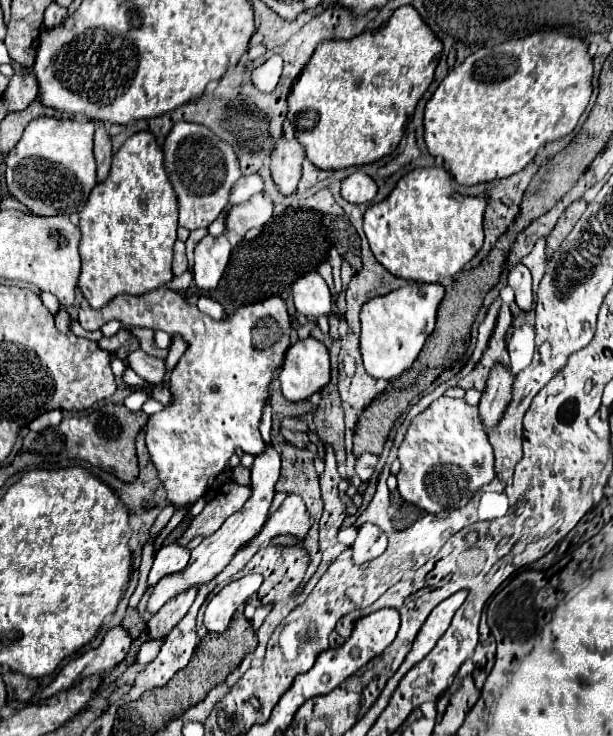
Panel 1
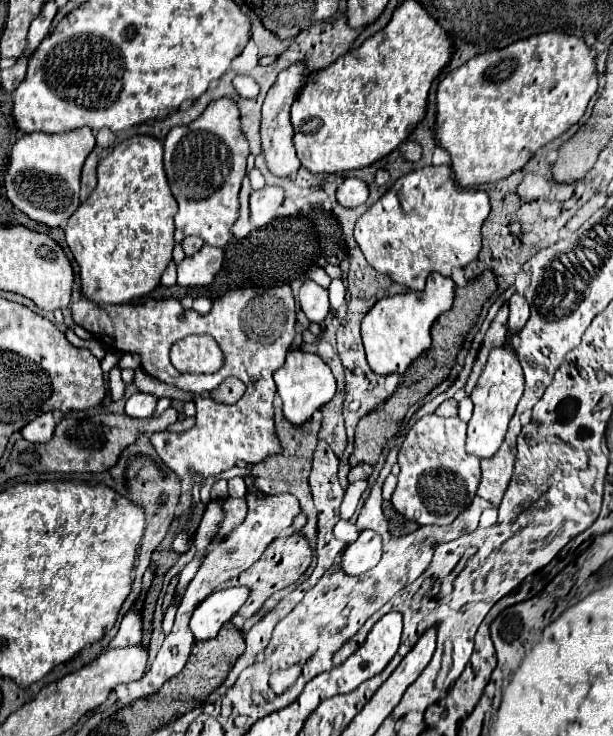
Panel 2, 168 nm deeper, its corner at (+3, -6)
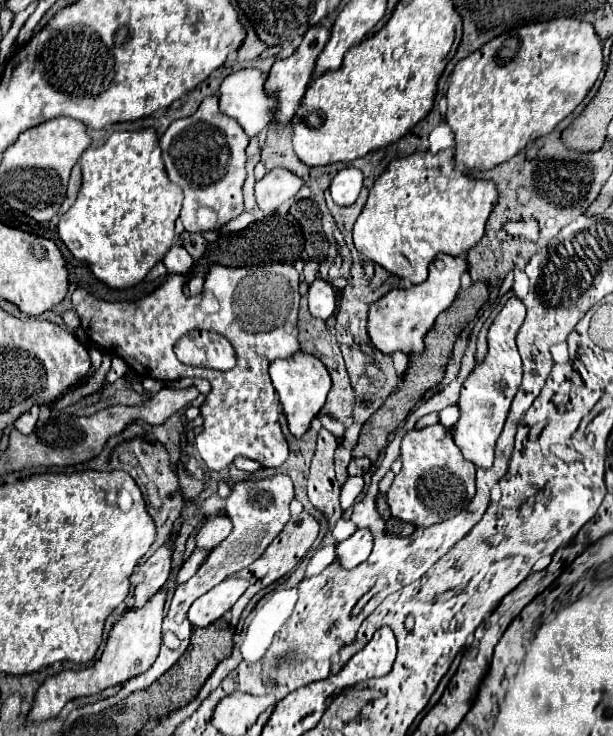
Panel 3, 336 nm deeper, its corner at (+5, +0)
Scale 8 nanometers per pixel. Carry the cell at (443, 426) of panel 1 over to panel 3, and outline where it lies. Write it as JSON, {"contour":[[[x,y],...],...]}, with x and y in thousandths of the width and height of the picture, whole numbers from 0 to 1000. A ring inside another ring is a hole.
{"contour":[[[723,576],[667,584],[654,601],[654,628],[657,636],[631,668],[631,682],[638,698],[657,709],[677,715],[713,712],[755,696],[775,674],[775,630],[755,622],[736,582]]]}

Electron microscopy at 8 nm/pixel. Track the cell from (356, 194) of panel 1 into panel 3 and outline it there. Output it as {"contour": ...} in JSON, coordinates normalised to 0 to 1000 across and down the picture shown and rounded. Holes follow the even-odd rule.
{"contour":[[[560,228],[540,247],[540,269],[553,280],[573,280],[592,255],[592,236],[582,228]]]}

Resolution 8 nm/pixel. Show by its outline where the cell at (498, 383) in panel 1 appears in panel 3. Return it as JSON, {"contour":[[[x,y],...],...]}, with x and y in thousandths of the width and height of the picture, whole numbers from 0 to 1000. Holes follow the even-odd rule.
{"contour":[[[840,402],[830,405],[830,410],[821,416],[821,421],[798,446],[798,457],[794,457],[798,478],[791,489],[772,500],[772,505],[762,511],[752,527],[752,541],[749,541],[752,568],[736,587],[742,592],[742,601],[755,611],[755,620],[788,636],[798,636],[804,630],[808,601],[821,584],[834,543],[850,522],[850,484],[843,478],[840,457],[856,435],[856,427],[860,427],[856,413]]]}

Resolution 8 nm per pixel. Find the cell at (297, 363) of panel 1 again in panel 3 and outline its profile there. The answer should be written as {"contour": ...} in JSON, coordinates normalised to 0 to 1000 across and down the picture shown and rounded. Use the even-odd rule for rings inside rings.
{"contour":[[[481,478],[471,486],[449,489],[439,497],[439,511],[442,511],[442,519],[445,519],[449,530],[452,530],[452,535],[455,535],[455,543],[458,543],[462,560],[468,565],[475,590],[491,595],[501,587],[507,568],[517,565],[520,557],[527,554],[530,541],[533,541],[533,535],[540,530],[540,511],[533,505],[530,495],[520,486],[507,484],[507,481]]]}

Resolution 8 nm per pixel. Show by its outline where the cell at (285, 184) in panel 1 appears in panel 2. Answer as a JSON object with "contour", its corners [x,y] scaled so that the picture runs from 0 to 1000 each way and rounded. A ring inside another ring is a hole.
{"contour":[[[485,84],[485,87],[471,90],[468,95],[462,95],[452,103],[449,114],[439,120],[436,133],[429,139],[429,166],[426,166],[429,209],[432,209],[439,231],[449,239],[458,239],[458,242],[475,239],[488,226],[488,215],[485,215],[485,207],[481,207],[481,198],[478,198],[478,171],[471,166],[471,149],[475,149],[475,141],[485,136],[485,128],[491,125],[491,120],[498,114],[498,106],[501,106],[498,84]]]}

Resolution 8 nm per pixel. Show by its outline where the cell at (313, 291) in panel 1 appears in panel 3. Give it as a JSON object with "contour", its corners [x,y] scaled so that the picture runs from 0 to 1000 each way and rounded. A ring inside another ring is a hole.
{"contour":[[[517,378],[501,397],[501,408],[504,408],[504,424],[514,432],[533,435],[543,424],[546,424],[546,394],[537,383]]]}

